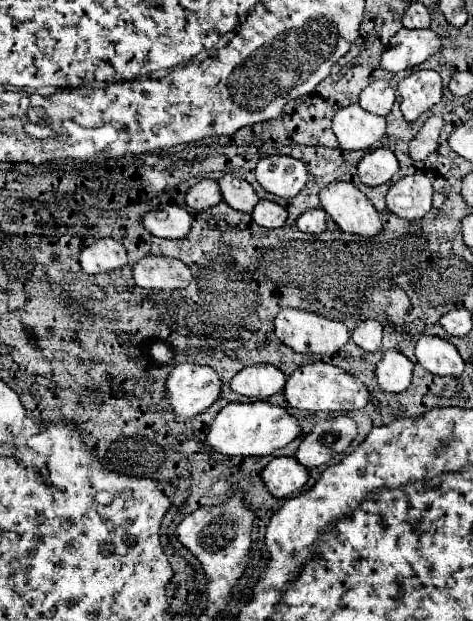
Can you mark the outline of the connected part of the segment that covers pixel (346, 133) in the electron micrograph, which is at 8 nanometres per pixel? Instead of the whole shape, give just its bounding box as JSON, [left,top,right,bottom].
[333,105,385,149]

